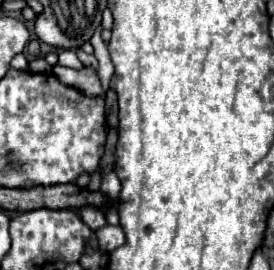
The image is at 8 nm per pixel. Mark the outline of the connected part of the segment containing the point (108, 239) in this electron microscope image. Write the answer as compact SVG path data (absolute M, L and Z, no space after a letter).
M104 226L96 234L100 240L100 248L106 252L112 252L112 250L120 248L122 244L126 244L126 236L120 226Z

